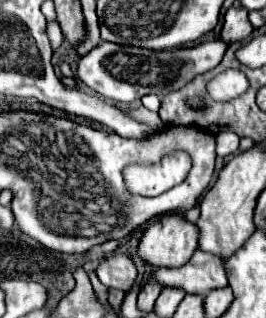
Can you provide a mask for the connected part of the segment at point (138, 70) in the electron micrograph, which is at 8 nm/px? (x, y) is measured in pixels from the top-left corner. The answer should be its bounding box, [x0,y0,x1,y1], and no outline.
[76,39,226,103]

